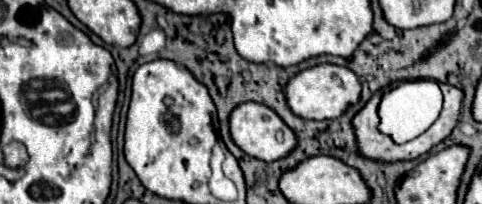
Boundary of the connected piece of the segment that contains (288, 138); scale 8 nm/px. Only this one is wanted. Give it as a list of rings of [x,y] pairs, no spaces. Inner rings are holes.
[[[244,102],[230,114],[230,134],[238,148],[242,148],[246,154],[264,162],[286,158],[298,146],[294,130],[286,126],[284,120],[272,108],[258,102]]]

